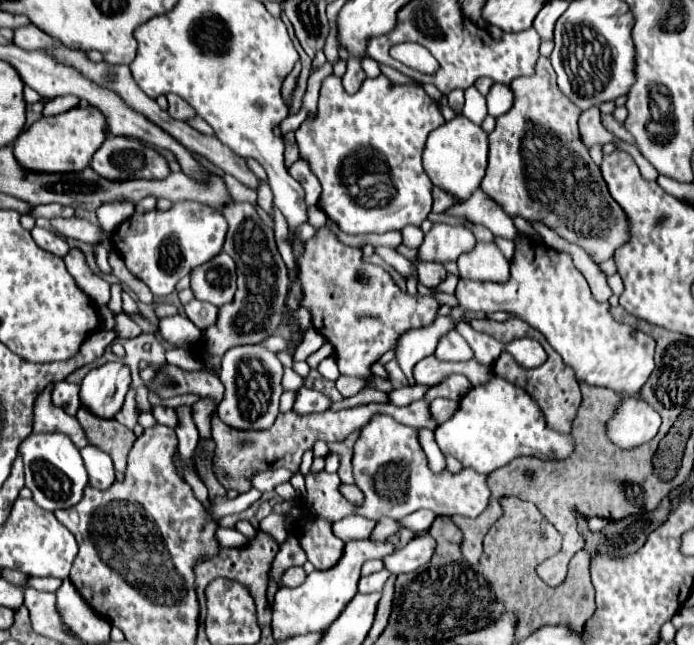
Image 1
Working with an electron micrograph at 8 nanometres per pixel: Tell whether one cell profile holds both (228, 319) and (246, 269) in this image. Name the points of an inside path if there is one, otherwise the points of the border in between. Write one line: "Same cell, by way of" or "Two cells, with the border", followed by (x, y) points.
Same cell, by way of (232, 311), (242, 287)

